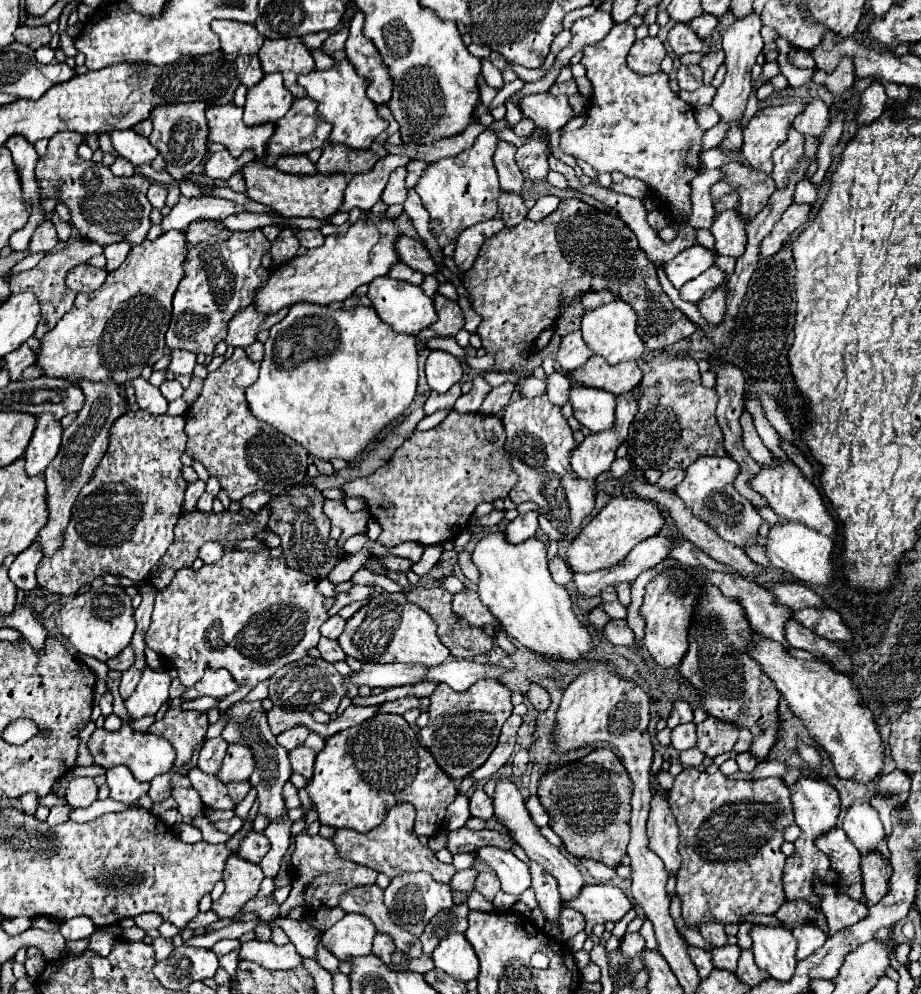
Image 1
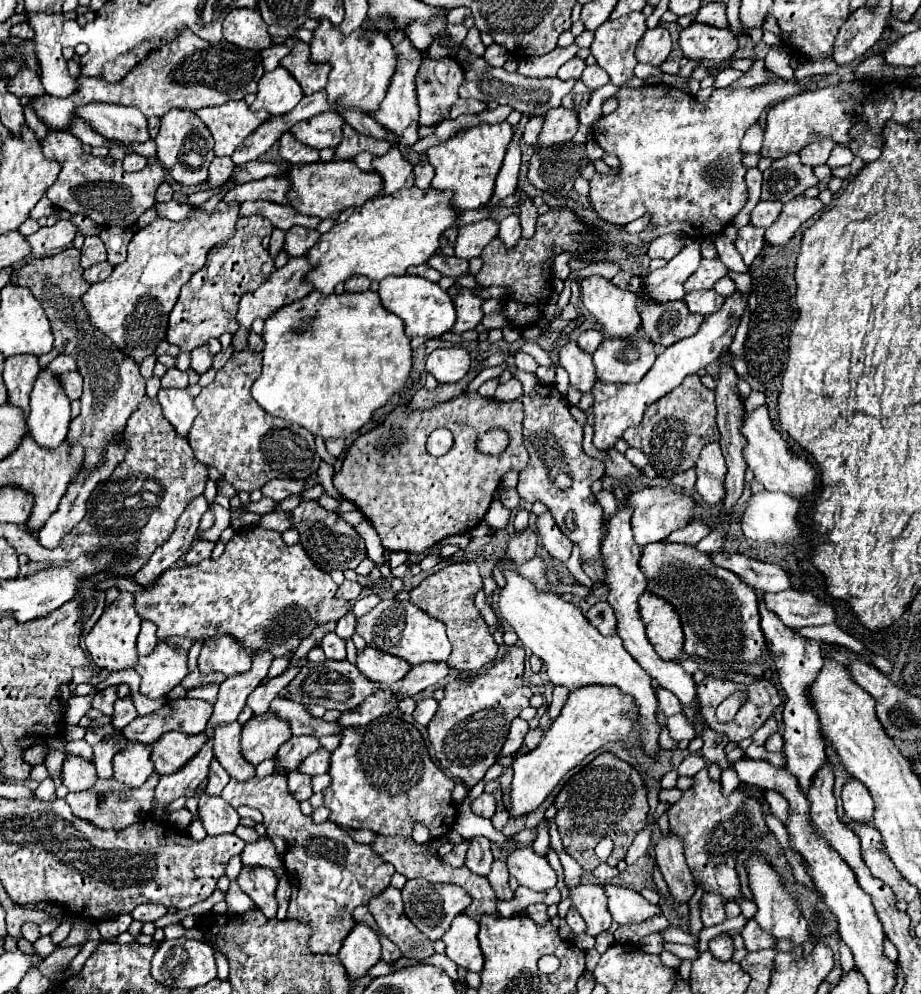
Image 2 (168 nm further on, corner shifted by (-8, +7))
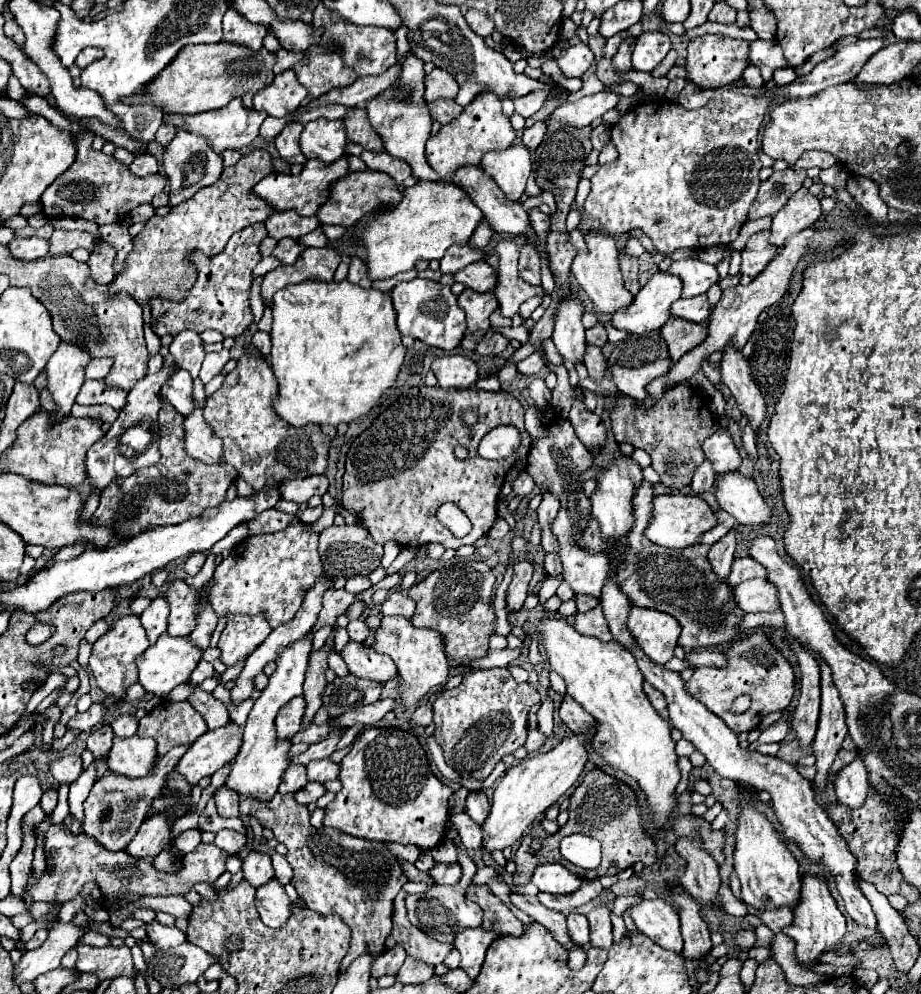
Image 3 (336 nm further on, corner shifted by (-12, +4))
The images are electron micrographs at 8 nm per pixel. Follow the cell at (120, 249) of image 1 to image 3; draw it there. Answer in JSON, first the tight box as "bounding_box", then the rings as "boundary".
{"bounding_box":[99,224,131,274],"boundary":[[[113,224],[113,226],[99,226],[99,234],[101,240],[105,240],[109,246],[115,248],[117,256],[115,256],[115,274],[121,272],[125,258],[131,252],[131,236],[129,236],[129,228],[127,224]]]}

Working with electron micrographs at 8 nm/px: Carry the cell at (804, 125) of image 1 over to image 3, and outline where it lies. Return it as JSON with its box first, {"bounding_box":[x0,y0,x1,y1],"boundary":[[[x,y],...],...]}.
{"bounding_box":[793,150,837,170],"boundary":[[[811,150],[811,152],[805,152],[795,164],[793,164],[793,168],[797,168],[797,170],[801,170],[801,168],[805,168],[805,170],[809,170],[809,168],[829,168],[829,166],[833,166],[833,164],[837,164],[837,160],[835,160],[835,156],[833,154],[829,154],[829,152],[821,152],[821,150]]]}

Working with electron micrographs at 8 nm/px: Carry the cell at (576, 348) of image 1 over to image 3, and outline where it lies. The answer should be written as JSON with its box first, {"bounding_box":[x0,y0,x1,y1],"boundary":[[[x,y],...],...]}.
{"bounding_box":[585,322,607,346],"boundary":[[[597,322],[593,328],[589,328],[587,332],[585,332],[585,338],[587,338],[587,342],[589,344],[593,344],[593,346],[603,346],[605,342],[607,342],[607,332],[605,332],[605,328],[603,328],[603,324],[601,322]]]}

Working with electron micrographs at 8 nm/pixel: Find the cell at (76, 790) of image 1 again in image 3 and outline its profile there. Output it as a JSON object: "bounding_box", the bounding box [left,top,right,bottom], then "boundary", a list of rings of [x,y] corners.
{"bounding_box":[49,754,83,784],"boundary":[[[69,754],[69,756],[63,756],[63,758],[55,760],[53,764],[49,764],[49,768],[53,772],[53,778],[59,784],[71,784],[83,774],[83,760],[77,754]]]}

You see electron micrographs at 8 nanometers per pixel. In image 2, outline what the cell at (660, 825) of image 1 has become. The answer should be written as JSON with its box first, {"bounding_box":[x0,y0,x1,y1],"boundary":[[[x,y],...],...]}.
{"bounding_box":[655,833,695,903],"boundary":[[[671,833],[667,837],[661,837],[661,841],[655,847],[655,853],[657,853],[657,867],[663,873],[671,897],[677,903],[689,903],[695,893],[695,881],[685,863],[681,845],[683,843],[679,841],[679,837]]]}

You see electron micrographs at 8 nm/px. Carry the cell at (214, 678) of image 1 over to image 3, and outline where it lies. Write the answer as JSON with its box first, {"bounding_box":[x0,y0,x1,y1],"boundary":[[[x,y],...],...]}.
{"bounding_box":[217,616,271,668],"boundary":[[[233,616],[233,620],[227,620],[217,644],[221,650],[221,662],[231,668],[245,660],[257,646],[261,646],[269,632],[271,628],[263,616]]]}

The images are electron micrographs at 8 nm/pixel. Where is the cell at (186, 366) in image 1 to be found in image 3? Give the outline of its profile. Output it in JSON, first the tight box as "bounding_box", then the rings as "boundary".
{"bounding_box":[199,348,229,384],"boundary":[[[223,348],[221,352],[209,352],[203,360],[203,366],[201,366],[201,372],[199,372],[199,378],[203,384],[207,384],[213,376],[217,376],[221,372],[221,368],[227,364],[229,360],[229,350]]]}

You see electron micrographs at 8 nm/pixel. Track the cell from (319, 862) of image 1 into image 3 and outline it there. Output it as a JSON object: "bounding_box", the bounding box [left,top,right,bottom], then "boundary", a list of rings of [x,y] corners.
{"bounding_box":[239,792,407,970],"boundary":[[[277,792],[267,802],[241,794],[239,812],[257,816],[261,826],[271,828],[275,838],[287,846],[287,862],[295,872],[291,884],[305,906],[321,914],[337,914],[351,928],[351,944],[341,962],[341,970],[361,956],[361,952],[379,956],[385,950],[383,942],[391,934],[393,900],[407,880],[397,858],[381,842],[353,838],[335,828],[313,828],[307,806],[297,804],[293,794]]]}

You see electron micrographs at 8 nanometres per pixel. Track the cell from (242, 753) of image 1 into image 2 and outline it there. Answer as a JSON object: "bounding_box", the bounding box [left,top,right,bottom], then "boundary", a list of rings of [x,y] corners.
{"bounding_box":[241,711,293,765],"boundary":[[[271,711],[253,717],[243,725],[243,733],[241,733],[243,757],[251,765],[259,765],[261,761],[275,757],[277,749],[285,741],[289,741],[291,735],[293,733],[289,723]]]}

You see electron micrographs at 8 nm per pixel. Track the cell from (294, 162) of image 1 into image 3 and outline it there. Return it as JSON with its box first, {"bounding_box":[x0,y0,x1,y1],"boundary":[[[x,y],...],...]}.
{"bounding_box":[275,122,307,164],"boundary":[[[301,122],[289,124],[289,128],[283,128],[281,136],[277,136],[277,140],[275,140],[279,156],[289,164],[305,164],[307,162],[307,158],[301,152],[301,146],[299,146],[301,130],[303,130]]]}

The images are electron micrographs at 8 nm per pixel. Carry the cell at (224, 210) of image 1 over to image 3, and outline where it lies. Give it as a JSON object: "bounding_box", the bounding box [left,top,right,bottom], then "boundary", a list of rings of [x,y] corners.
{"bounding_box":[251,158,349,216],"boundary":[[[313,158],[313,160],[309,160],[303,166],[301,174],[297,174],[297,176],[277,174],[277,172],[265,176],[261,182],[257,182],[253,186],[251,194],[267,200],[275,210],[297,210],[303,216],[315,216],[317,208],[327,200],[327,188],[335,180],[339,180],[341,176],[345,176],[347,172],[349,172],[349,166],[347,166],[347,160],[345,158],[341,158],[341,160],[333,162],[333,164],[323,164],[321,160]]]}

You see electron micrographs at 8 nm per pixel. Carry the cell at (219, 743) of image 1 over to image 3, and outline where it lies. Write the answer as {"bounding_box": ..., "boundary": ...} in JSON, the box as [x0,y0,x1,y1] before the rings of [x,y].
{"bounding_box":[215,786,239,816],"boundary":[[[219,786],[215,790],[215,804],[221,816],[239,816],[239,796],[231,788]]]}

